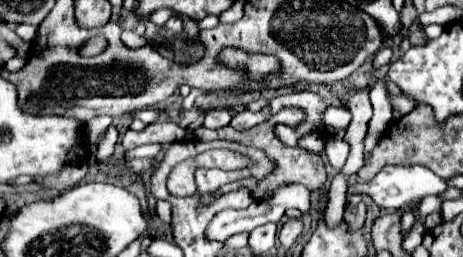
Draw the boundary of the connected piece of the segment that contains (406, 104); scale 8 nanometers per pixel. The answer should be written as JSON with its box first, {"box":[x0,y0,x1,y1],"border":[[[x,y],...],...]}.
{"box":[389,94,415,114],"border":[[[403,94],[403,96],[389,96],[389,98],[391,98],[391,106],[393,106],[393,110],[399,108],[403,114],[407,114],[407,112],[413,110],[413,102],[415,102],[415,100],[411,100],[411,96]]]}

